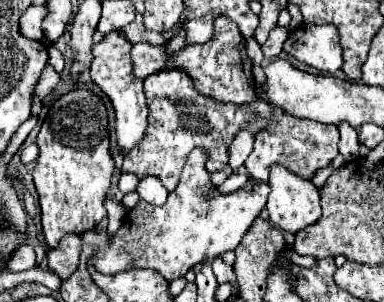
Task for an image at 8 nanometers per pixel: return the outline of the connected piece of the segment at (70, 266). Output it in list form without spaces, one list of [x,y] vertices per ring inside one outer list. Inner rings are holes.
[[[65,235],[55,249],[49,251],[49,269],[65,281],[69,275],[75,273],[81,255],[81,237],[79,235]]]

